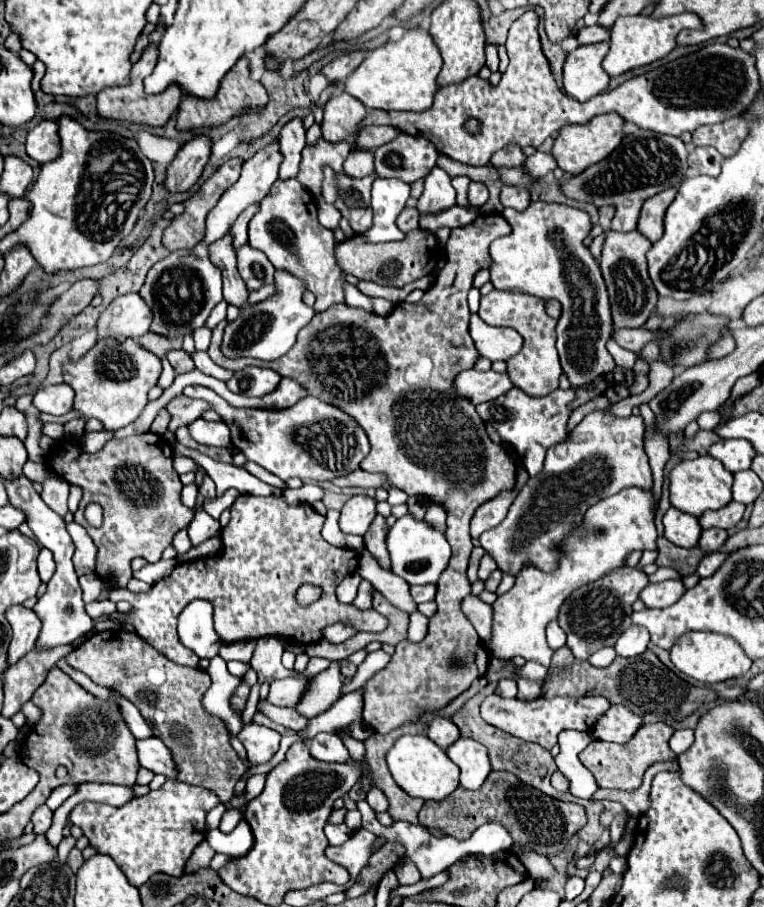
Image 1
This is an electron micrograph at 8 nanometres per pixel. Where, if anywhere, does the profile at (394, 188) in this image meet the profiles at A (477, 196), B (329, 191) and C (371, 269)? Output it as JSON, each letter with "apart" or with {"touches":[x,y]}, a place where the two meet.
{"A":"apart","B":"apart","C":{"touches":[382,241]}}

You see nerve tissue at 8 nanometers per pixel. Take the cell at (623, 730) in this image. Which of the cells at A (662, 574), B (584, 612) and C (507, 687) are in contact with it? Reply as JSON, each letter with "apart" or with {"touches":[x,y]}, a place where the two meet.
{"A":"apart","B":"apart","C":"apart"}

